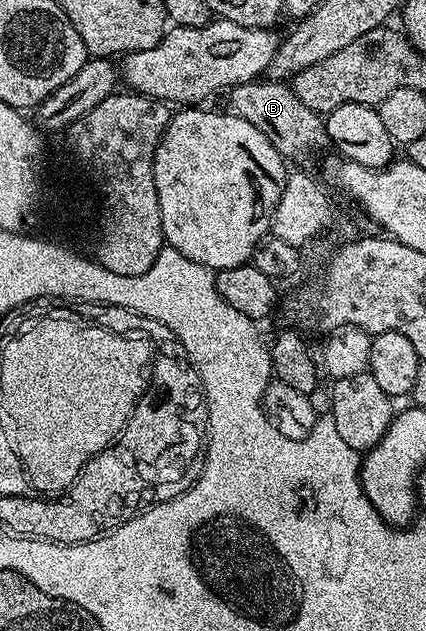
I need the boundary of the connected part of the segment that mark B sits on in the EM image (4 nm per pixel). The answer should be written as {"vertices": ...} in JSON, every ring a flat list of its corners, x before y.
{"vertices":[[266,78,250,80,247,84,238,84,230,89,230,111,236,116,253,122,261,134,273,142,273,146,285,158,291,158,298,152,307,152,310,148,319,148,328,143,327,125,324,117,318,112,309,110,301,98,297,98,294,87,287,82,276,82]]}

